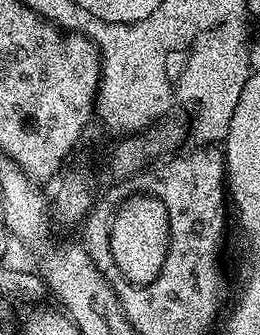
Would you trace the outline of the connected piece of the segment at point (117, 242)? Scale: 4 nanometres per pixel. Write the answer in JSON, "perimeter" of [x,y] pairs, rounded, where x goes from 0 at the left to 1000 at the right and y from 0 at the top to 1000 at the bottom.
{"perimeter":[[[538,573],[496,588],[431,642],[415,696],[423,704],[423,758],[438,803],[458,809],[477,836],[519,851],[581,851],[619,812],[646,764],[646,722],[658,716],[650,699],[646,627],[631,606],[596,585]]]}

